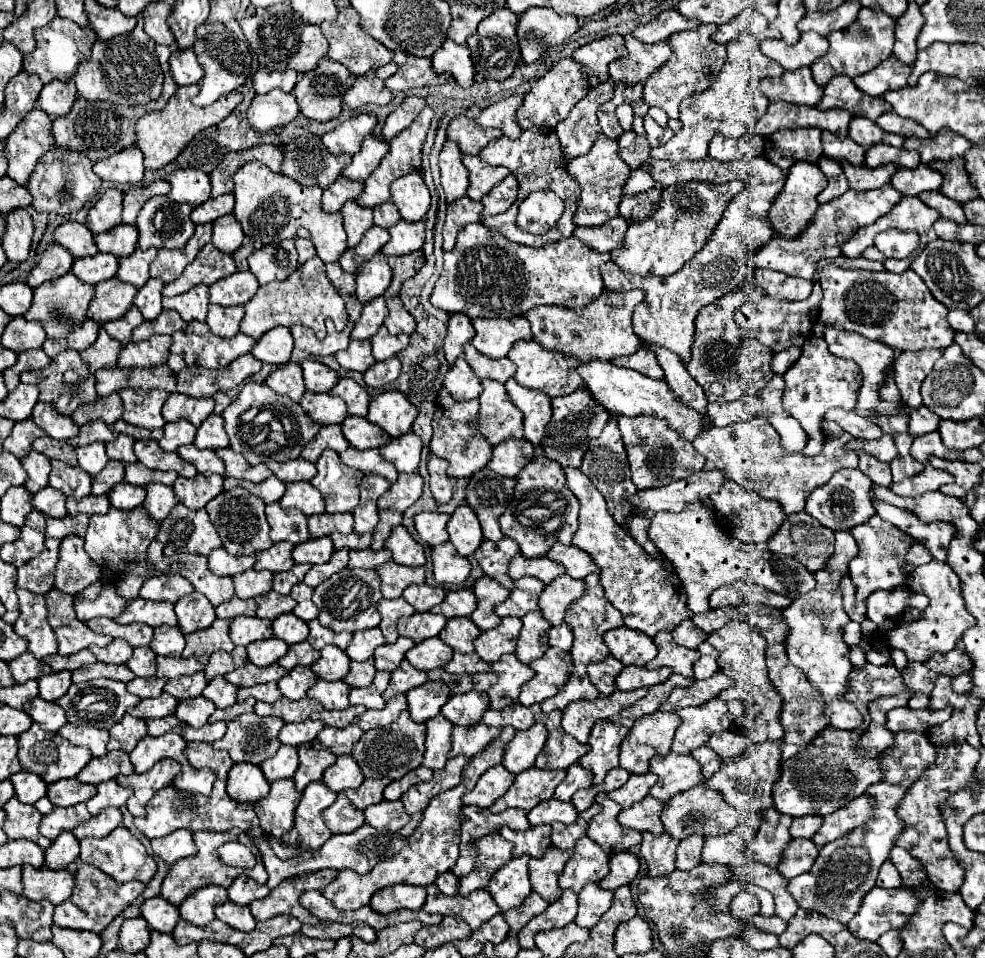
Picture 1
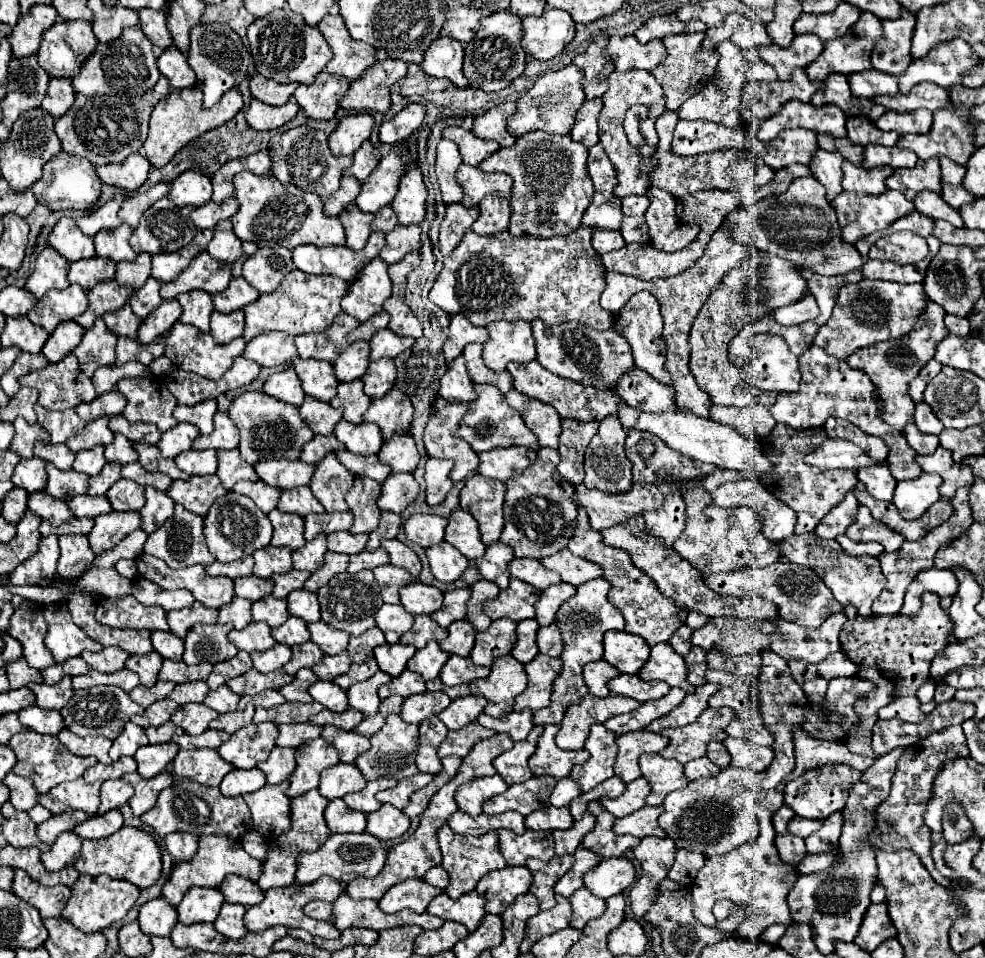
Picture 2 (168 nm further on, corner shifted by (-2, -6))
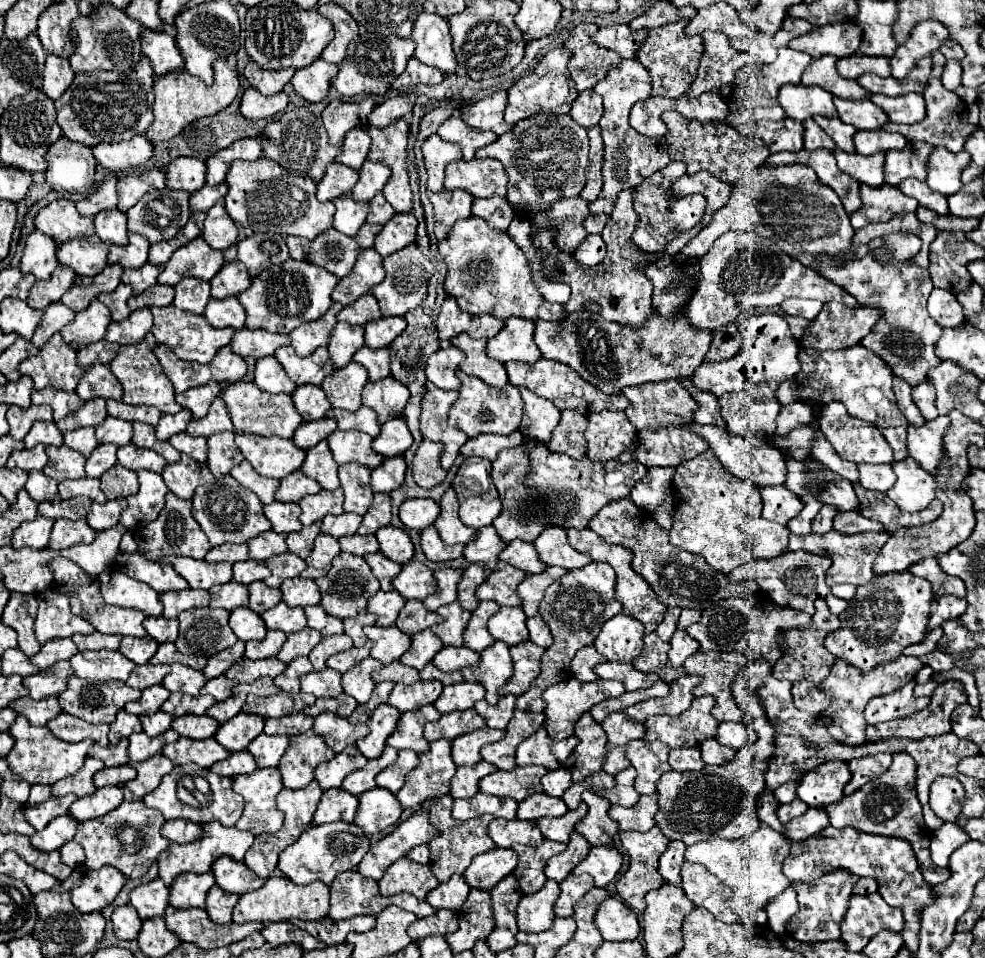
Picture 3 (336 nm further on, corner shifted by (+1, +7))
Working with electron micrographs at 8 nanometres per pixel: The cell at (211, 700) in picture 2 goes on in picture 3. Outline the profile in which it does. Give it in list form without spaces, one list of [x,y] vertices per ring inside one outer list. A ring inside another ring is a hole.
[[[220,675],[216,679],[210,679],[204,687],[202,687],[202,693],[204,695],[212,695],[216,701],[226,701],[230,695],[232,695],[232,687],[236,683],[232,679],[228,679],[226,675]]]

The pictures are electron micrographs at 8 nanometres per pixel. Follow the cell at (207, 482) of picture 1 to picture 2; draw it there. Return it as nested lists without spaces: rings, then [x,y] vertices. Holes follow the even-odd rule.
[[[191,476],[187,482],[175,480],[167,494],[189,512],[205,516],[215,498],[227,494],[227,490],[217,476]]]

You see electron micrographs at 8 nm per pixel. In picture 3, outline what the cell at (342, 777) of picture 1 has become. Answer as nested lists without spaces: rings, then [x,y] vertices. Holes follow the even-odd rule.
[[[356,745],[346,747],[342,753],[334,755],[332,761],[326,761],[322,765],[316,767],[314,771],[314,779],[318,781],[318,785],[326,791],[332,787],[340,787],[344,777],[356,769],[360,769],[362,765],[366,765],[366,757],[356,749]]]

